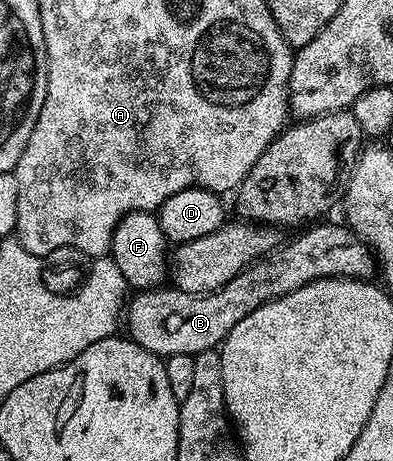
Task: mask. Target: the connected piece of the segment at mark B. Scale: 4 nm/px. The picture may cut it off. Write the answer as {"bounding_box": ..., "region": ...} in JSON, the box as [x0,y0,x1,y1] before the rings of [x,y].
{"bounding_box":[124,223,376,359],"region":[[[326,223],[311,224],[299,232],[303,232],[299,237],[294,237],[291,241],[283,240],[277,249],[273,249],[258,261],[247,265],[244,271],[237,273],[215,293],[185,293],[173,287],[143,289],[135,292],[124,306],[124,329],[125,325],[127,329],[125,332],[137,345],[157,353],[163,359],[172,356],[173,353],[193,355],[200,351],[218,349],[232,331],[232,327],[236,327],[236,323],[240,323],[240,319],[244,319],[244,315],[252,315],[252,311],[256,311],[256,307],[288,295],[308,283],[329,277],[373,278],[373,273],[374,276],[376,273],[376,258],[370,252],[370,246],[365,245],[345,224],[322,224]]]}

